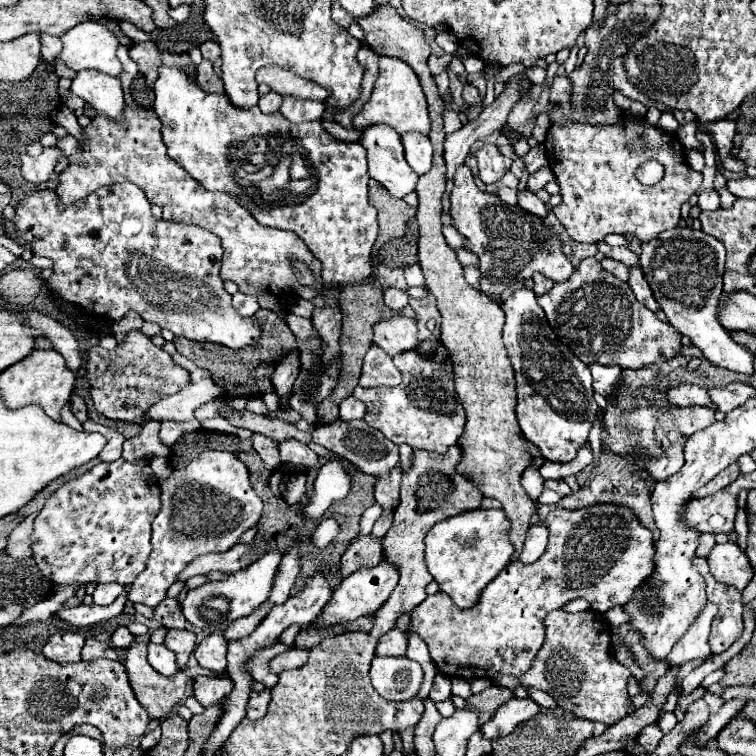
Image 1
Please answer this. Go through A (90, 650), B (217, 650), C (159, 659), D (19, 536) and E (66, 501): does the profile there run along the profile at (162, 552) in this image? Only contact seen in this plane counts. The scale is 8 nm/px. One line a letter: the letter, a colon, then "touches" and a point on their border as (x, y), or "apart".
A: apart
B: apart
C: apart
D: apart
E: touches (150, 533)

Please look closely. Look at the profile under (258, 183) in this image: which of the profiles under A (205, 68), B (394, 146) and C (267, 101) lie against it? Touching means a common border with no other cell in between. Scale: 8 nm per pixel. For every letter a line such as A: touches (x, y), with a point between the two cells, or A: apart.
A: touches (199, 86)
B: touches (365, 157)
C: touches (265, 113)

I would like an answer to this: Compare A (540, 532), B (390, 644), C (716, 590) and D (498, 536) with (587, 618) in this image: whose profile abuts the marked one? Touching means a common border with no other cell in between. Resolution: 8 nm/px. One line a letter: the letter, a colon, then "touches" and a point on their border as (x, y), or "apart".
A: apart
B: apart
C: apart
D: apart

